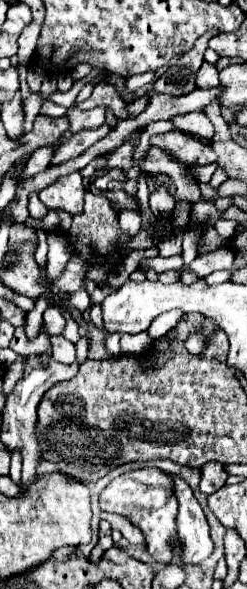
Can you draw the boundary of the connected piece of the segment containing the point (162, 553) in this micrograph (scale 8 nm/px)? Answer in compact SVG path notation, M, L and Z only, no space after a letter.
M141 468L115 478L99 496L99 506L105 512L115 512L127 516L135 526L139 526L147 538L147 552L159 564L169 564L173 560L173 548L181 548L179 538L175 538L175 518L179 504L175 502L173 476L159 468Z

